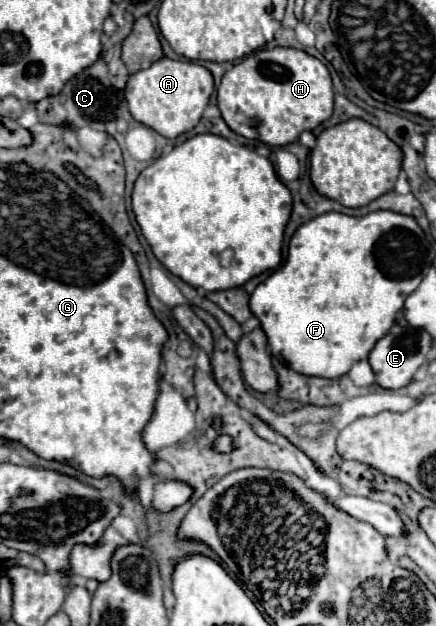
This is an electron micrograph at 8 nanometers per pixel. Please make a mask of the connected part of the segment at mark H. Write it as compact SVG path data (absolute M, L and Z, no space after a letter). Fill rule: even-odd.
M262 49L248 55L222 77L218 107L222 119L234 133L284 147L298 141L304 131L312 131L322 121L330 119L334 109L332 77L320 59L302 49Z

